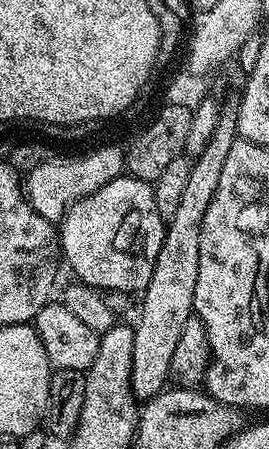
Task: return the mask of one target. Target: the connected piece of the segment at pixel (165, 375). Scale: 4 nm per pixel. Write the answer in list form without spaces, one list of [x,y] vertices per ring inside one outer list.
[[[224,110],[217,121],[217,129],[213,129],[213,137],[203,152],[194,156],[190,164],[191,172],[185,189],[182,190],[181,201],[174,210],[173,217],[166,220],[161,253],[157,253],[157,265],[153,265],[153,277],[149,277],[149,285],[141,292],[143,304],[139,307],[139,320],[133,323],[133,369],[131,370],[131,391],[136,400],[146,401],[168,386],[171,379],[171,362],[173,352],[177,349],[177,337],[181,337],[181,329],[185,321],[193,317],[195,310],[195,290],[197,289],[197,269],[201,269],[201,225],[205,217],[205,209],[209,209],[209,201],[213,201],[213,193],[217,193],[217,185],[221,182],[221,169],[229,158],[229,149],[233,149],[237,138],[235,130],[235,111]]]

